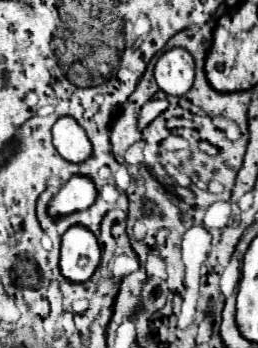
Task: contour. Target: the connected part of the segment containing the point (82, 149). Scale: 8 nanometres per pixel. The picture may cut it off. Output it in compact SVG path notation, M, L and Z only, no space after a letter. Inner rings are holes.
M61 117L55 123L53 145L69 163L83 163L91 157L91 141L73 117Z

